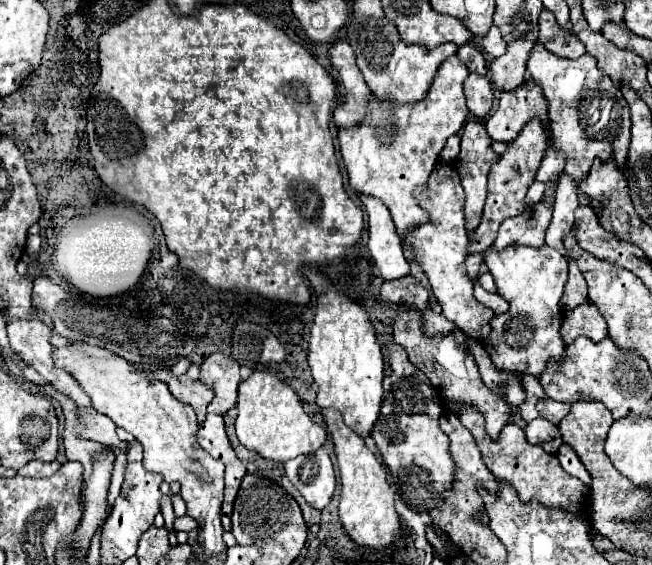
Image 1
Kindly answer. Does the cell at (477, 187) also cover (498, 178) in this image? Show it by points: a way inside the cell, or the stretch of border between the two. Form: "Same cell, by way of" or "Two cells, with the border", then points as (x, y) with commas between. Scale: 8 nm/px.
Two cells, with the border (468, 232), (475, 231), (480, 225), (484, 204), (488, 195), (488, 176), (491, 167), (496, 163), (496, 160), (499, 160), (500, 156)

